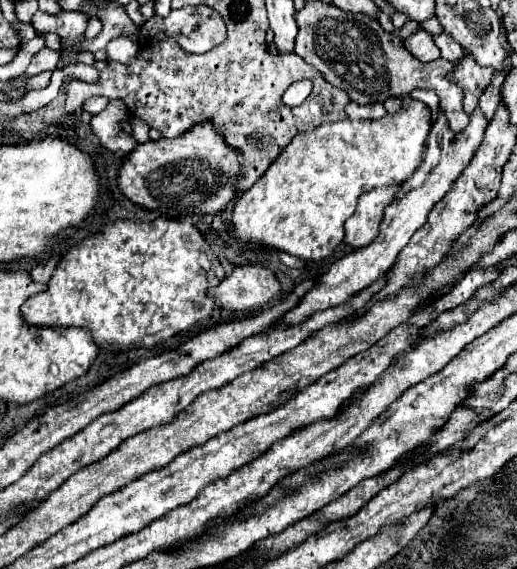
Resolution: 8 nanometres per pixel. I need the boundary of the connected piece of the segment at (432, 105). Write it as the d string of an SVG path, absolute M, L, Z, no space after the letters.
M414 91L410 97L422 101L432 111L432 117L438 115L438 95L434 91Z

